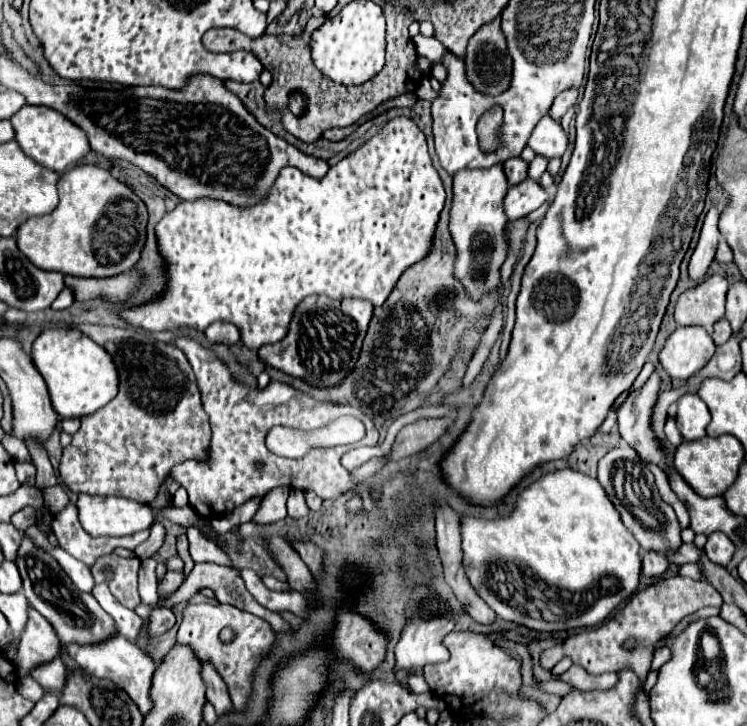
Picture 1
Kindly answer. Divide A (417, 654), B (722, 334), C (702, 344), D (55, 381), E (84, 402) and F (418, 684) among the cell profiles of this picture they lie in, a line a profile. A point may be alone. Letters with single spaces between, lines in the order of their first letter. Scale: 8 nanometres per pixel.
A
B
C
D E
F

